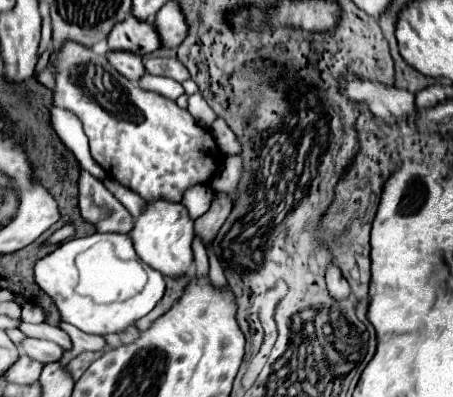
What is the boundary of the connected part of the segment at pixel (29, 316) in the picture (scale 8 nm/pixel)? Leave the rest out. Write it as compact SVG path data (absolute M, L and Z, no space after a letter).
M26 304L24 308L22 308L22 320L24 322L34 322L34 324L40 324L40 322L44 322L46 320L46 316L44 316L44 312L42 312L42 308L40 306L36 306L36 304Z

